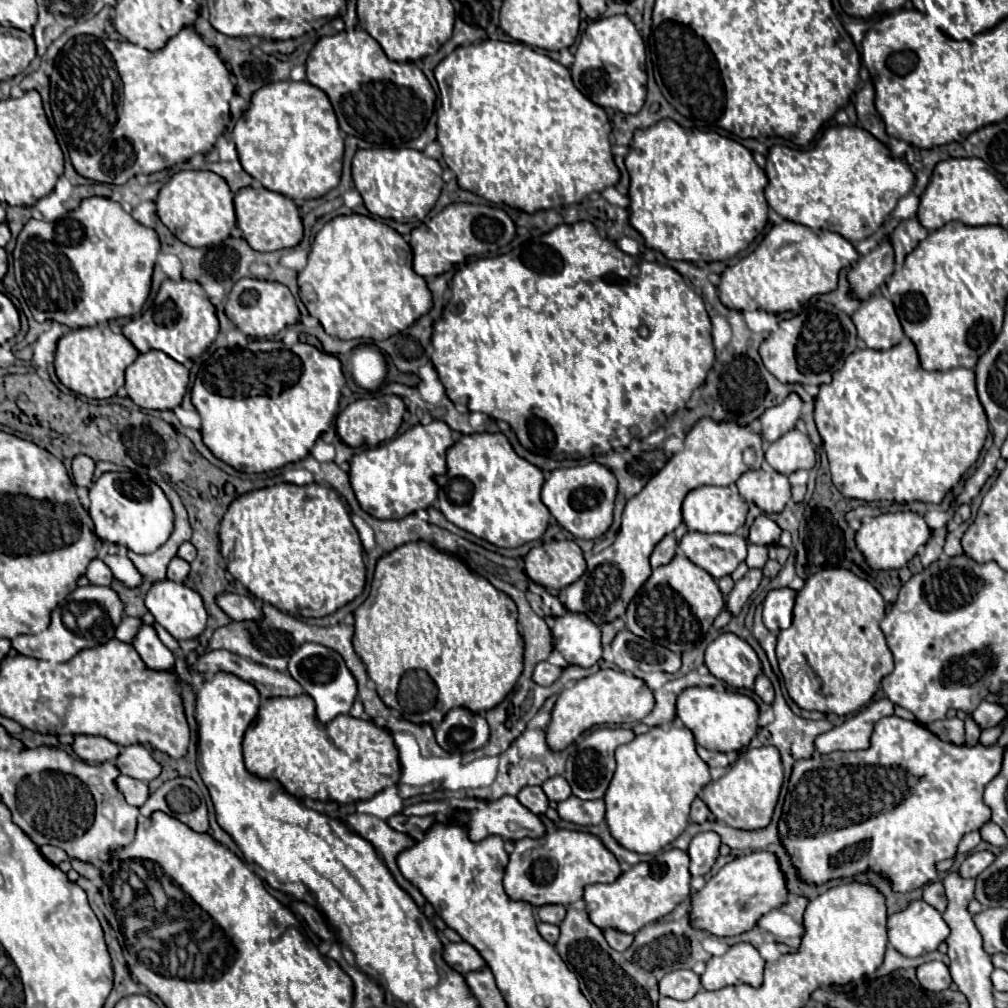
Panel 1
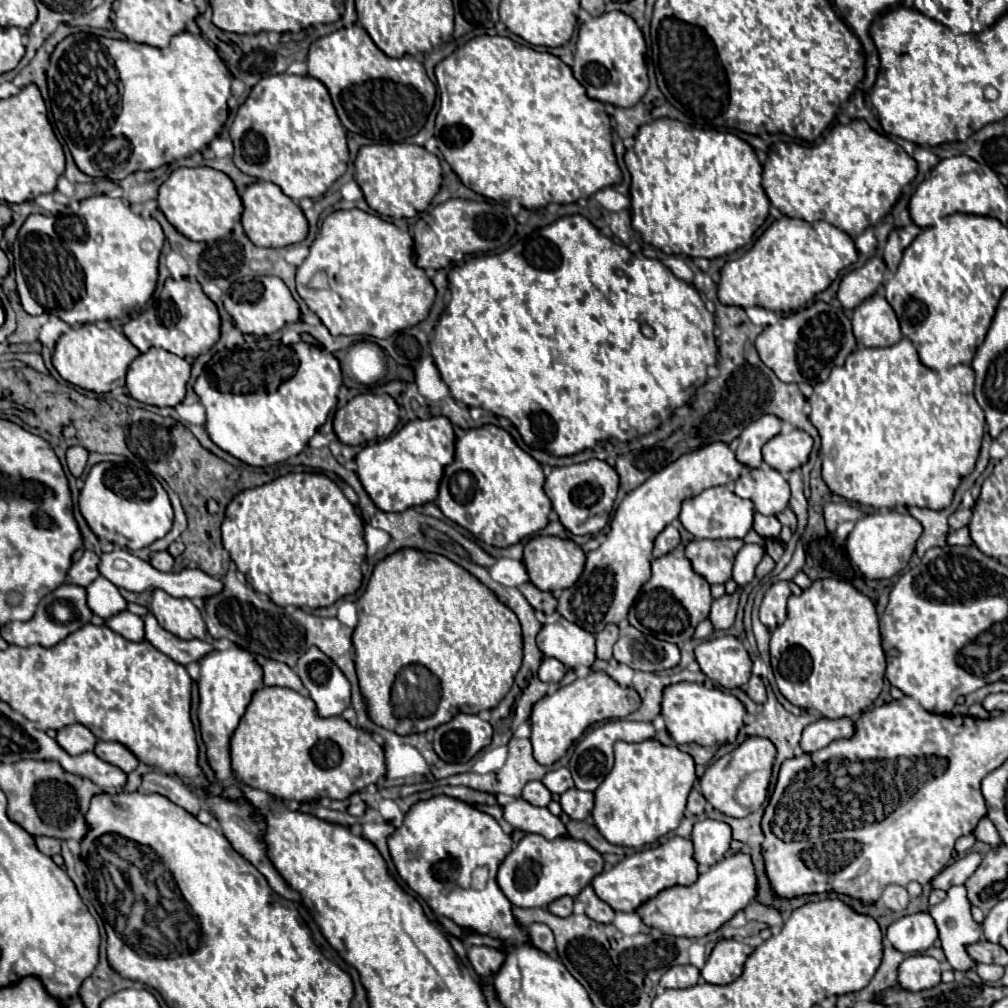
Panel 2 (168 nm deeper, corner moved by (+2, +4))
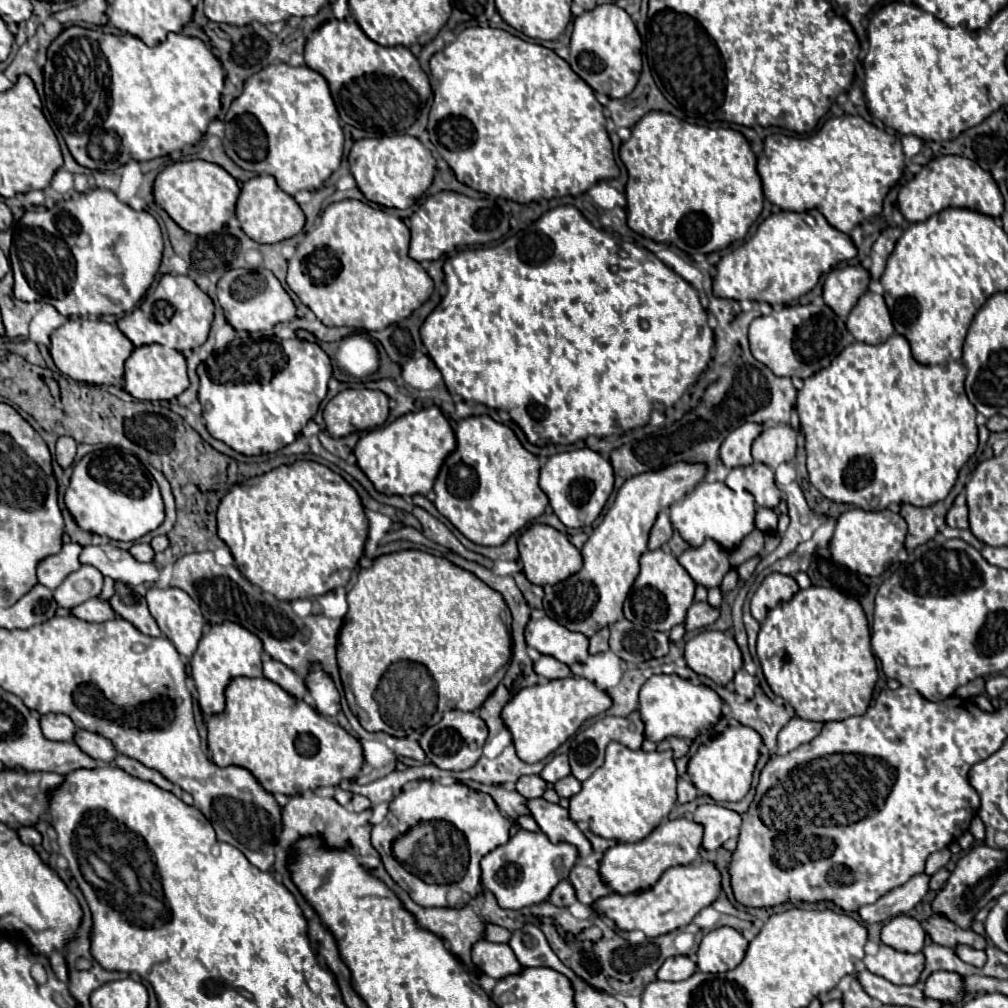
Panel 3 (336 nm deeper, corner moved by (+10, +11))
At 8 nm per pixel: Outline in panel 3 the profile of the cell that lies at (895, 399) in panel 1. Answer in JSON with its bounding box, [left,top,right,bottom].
[796,334,978,510]

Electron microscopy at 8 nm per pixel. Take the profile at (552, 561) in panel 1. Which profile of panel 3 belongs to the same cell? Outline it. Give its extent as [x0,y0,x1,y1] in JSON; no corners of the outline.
[518,524,582,586]

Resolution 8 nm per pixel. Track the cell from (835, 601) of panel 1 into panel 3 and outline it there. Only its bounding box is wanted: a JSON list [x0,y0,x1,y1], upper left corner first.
[756,586,878,722]

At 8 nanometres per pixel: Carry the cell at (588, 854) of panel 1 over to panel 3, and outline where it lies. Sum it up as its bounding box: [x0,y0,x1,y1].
[482,828,578,910]

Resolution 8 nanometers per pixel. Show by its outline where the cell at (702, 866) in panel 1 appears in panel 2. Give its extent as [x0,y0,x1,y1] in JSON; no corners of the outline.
[692,819,732,865]

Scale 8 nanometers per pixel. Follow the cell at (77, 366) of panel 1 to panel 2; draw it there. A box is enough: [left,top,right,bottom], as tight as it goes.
[52,325,140,393]

